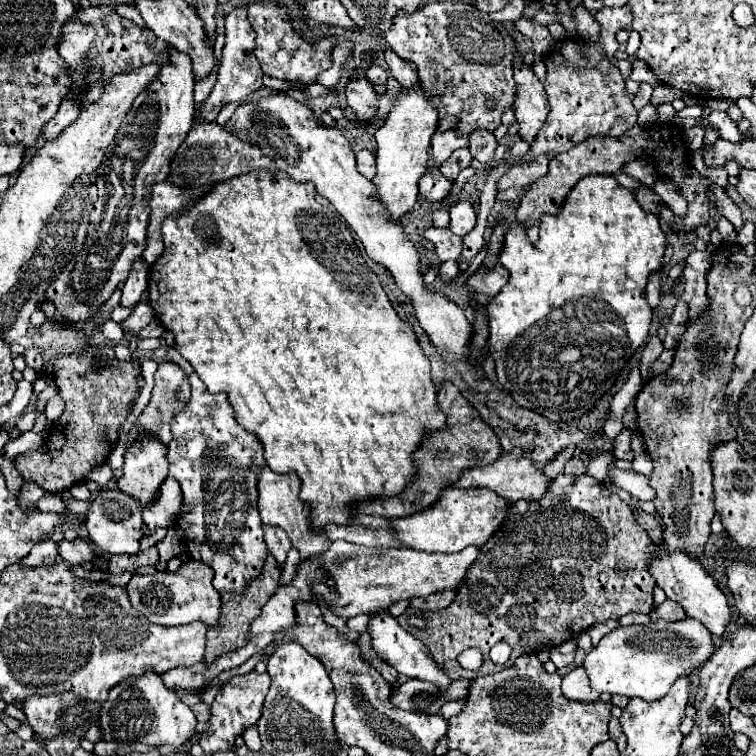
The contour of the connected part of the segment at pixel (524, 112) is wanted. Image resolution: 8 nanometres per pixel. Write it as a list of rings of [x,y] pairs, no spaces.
[[[516,55],[514,61],[514,81],[518,85],[518,97],[514,103],[514,115],[520,125],[518,133],[528,145],[532,145],[532,139],[542,129],[550,111],[548,97],[542,83],[532,73],[532,69],[522,63],[520,55]]]

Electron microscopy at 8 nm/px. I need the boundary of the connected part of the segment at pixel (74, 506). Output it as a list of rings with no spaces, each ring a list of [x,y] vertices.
[[[69,490],[64,491],[61,497],[67,503],[66,508],[69,509],[70,512],[75,512],[79,519],[83,520],[90,507],[90,502],[75,499]]]

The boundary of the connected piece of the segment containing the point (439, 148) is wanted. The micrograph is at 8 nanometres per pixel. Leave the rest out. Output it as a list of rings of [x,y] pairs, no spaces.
[[[438,131],[432,137],[432,155],[436,163],[444,163],[452,151],[460,149],[460,147],[468,147],[468,135],[460,133],[460,131]]]

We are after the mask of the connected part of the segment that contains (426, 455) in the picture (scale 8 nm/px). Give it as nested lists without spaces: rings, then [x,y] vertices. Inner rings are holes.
[[[442,383],[442,387],[438,389],[438,407],[448,415],[448,425],[442,431],[434,431],[436,435],[434,433],[428,435],[428,439],[424,439],[424,447],[420,447],[414,453],[414,461],[418,465],[416,483],[408,485],[408,489],[404,489],[404,493],[396,497],[380,497],[374,501],[360,503],[358,513],[382,515],[386,519],[400,519],[400,517],[420,513],[432,507],[440,499],[442,491],[454,485],[466,469],[486,467],[502,455],[500,441],[496,439],[496,433],[492,431],[492,427],[488,427],[480,419],[478,411],[468,405],[468,401],[460,395],[460,391],[452,383]]]

